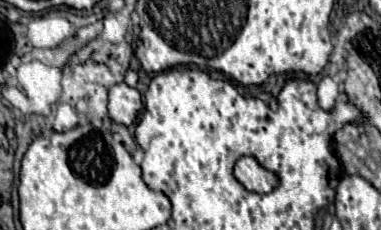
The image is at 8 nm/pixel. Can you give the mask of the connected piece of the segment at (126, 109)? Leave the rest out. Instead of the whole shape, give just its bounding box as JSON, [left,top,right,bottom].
[109,82,143,128]

